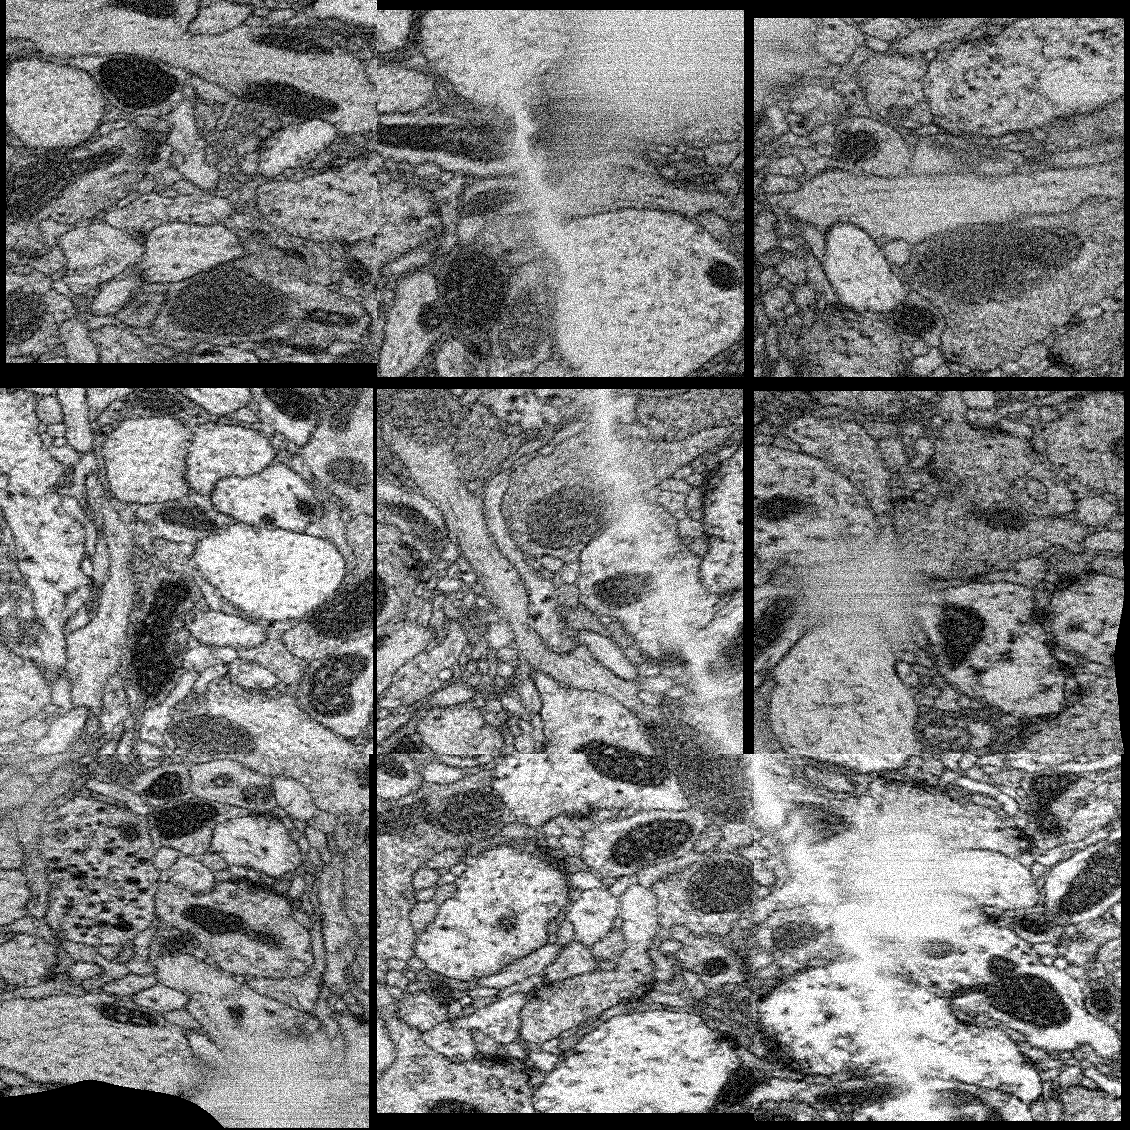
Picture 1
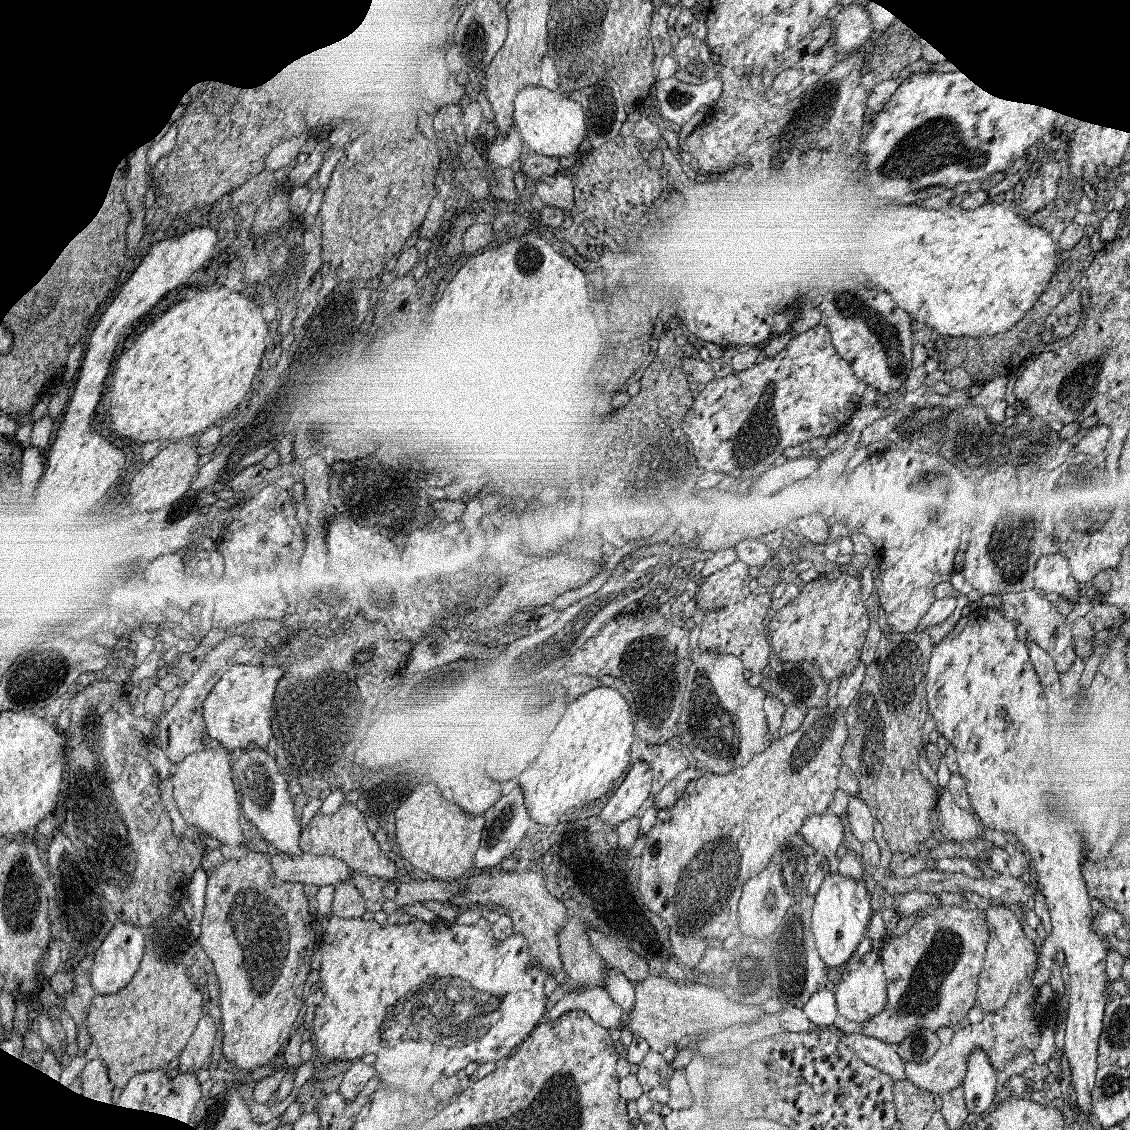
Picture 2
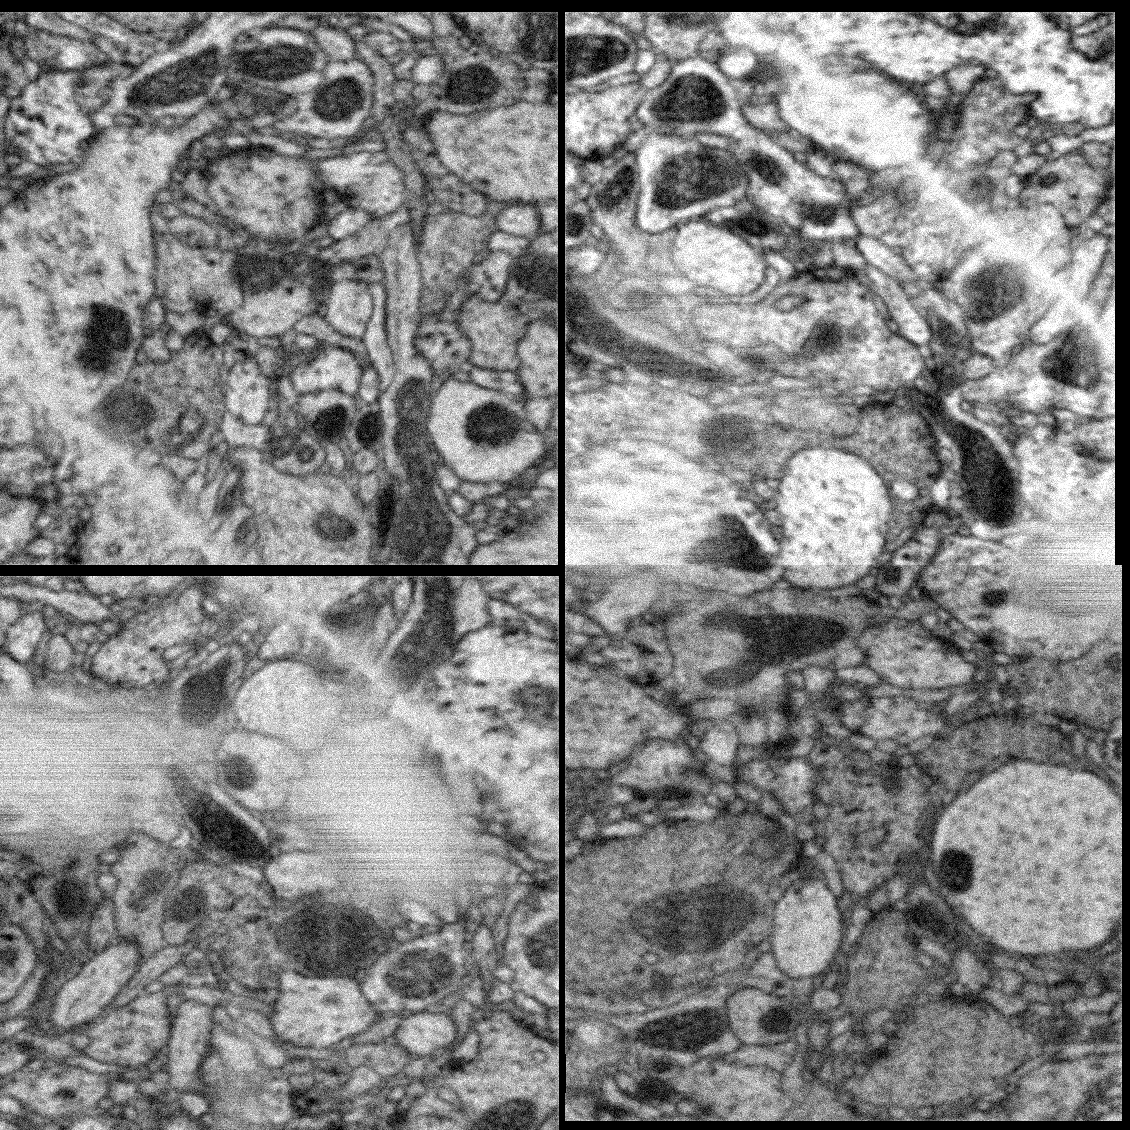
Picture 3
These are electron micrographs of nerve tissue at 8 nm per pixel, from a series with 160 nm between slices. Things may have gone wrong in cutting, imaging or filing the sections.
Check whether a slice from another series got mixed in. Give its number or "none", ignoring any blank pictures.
none

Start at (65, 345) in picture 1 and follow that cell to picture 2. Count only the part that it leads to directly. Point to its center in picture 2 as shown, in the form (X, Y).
(308, 870)

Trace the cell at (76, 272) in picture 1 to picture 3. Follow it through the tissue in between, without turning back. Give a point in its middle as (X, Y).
(420, 1036)

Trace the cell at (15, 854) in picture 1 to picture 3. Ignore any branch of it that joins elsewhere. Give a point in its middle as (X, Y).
(496, 330)

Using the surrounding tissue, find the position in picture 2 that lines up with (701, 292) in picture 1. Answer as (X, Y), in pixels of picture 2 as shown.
(539, 291)

